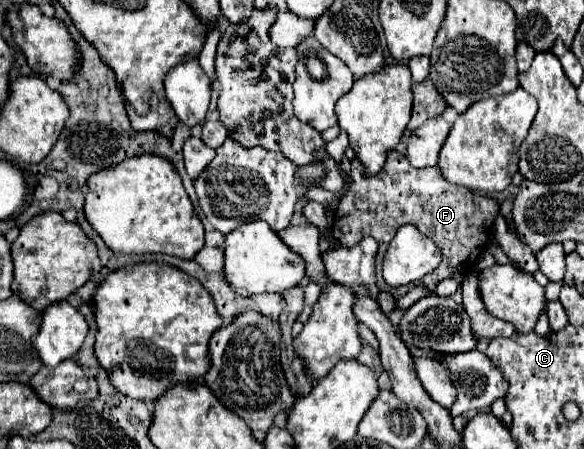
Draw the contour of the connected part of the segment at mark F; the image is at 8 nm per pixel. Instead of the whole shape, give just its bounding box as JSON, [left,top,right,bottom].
[333,152,499,292]

